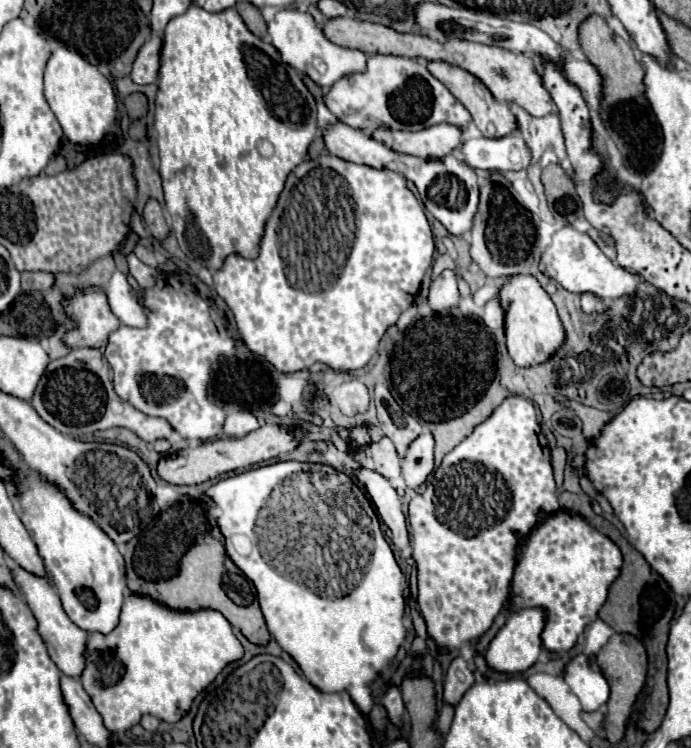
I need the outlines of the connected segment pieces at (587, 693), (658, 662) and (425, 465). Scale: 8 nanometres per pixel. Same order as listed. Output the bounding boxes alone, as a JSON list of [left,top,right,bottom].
[[564,654,610,712],[600,544,674,732],[402,432,434,488]]

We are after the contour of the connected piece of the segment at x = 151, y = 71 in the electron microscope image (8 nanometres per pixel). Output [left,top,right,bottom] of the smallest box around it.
[132,36,160,86]

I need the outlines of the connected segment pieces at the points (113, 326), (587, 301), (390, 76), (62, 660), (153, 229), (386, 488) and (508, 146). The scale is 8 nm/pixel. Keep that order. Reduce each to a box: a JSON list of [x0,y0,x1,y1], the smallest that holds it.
[[62,286,122,348],[580,294,606,312],[324,56,470,134],[12,566,88,676],[142,200,168,238],[356,468,412,560],[460,122,532,170]]

